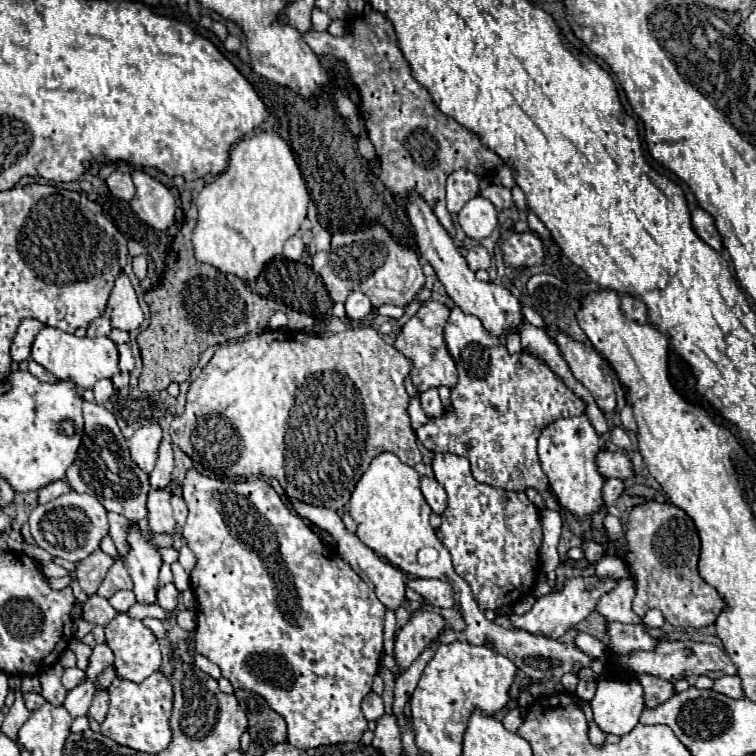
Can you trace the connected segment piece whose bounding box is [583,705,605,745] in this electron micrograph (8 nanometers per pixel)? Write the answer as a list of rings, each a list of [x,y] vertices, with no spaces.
[[[585,705],[583,711],[589,717],[589,739],[593,741],[593,745],[603,745],[605,743],[605,733],[597,727],[597,723],[593,723],[593,711],[589,711],[589,705]]]

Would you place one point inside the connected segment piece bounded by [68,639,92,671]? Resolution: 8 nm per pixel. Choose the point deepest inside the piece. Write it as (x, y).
(82, 650)

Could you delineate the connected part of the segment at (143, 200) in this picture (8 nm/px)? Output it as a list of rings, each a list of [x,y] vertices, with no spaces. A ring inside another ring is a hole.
[[[133,171],[131,177],[137,187],[131,209],[153,229],[167,229],[173,225],[177,205],[171,191],[143,171]]]

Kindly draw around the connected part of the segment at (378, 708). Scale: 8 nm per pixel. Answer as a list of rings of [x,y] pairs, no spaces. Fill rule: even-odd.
[[[373,691],[363,699],[361,709],[363,709],[363,715],[365,715],[369,721],[377,721],[377,719],[385,713],[385,709],[383,709],[383,699],[381,699],[377,693],[373,693]]]

